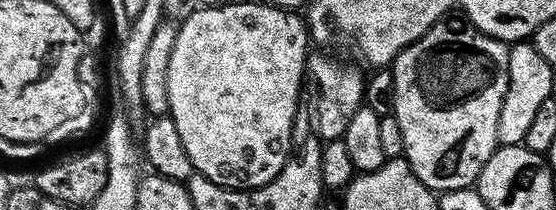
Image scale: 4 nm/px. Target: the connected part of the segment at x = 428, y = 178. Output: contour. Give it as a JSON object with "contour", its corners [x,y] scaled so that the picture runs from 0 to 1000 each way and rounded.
{"contour":[[[802,76],[786,100],[709,281],[703,314],[710,376],[710,490],[705,548],[723,629],[727,752],[739,814],[772,900],[788,924],[845,895],[869,814],[869,776],[883,757],[894,705],[897,529],[905,452],[912,452],[915,214],[890,186],[838,100],[835,76]]]}

